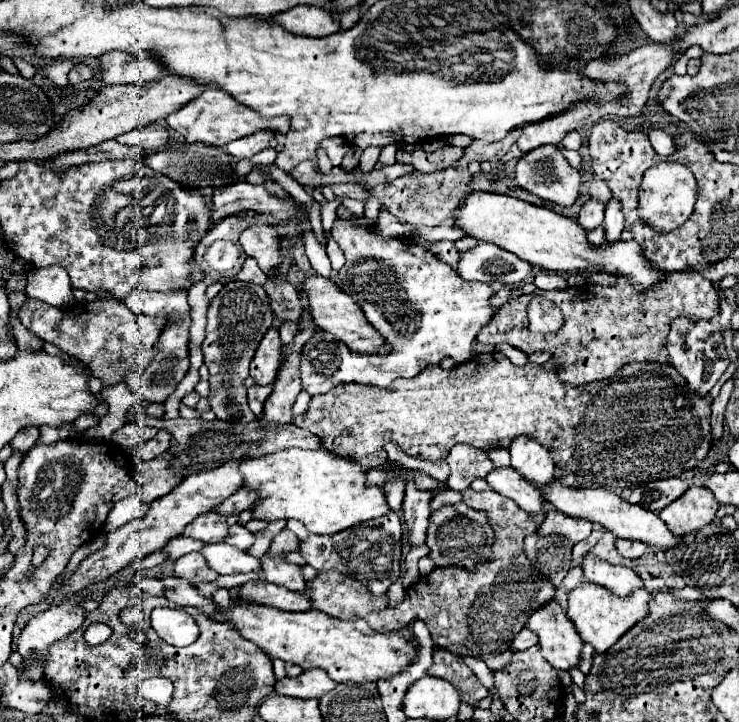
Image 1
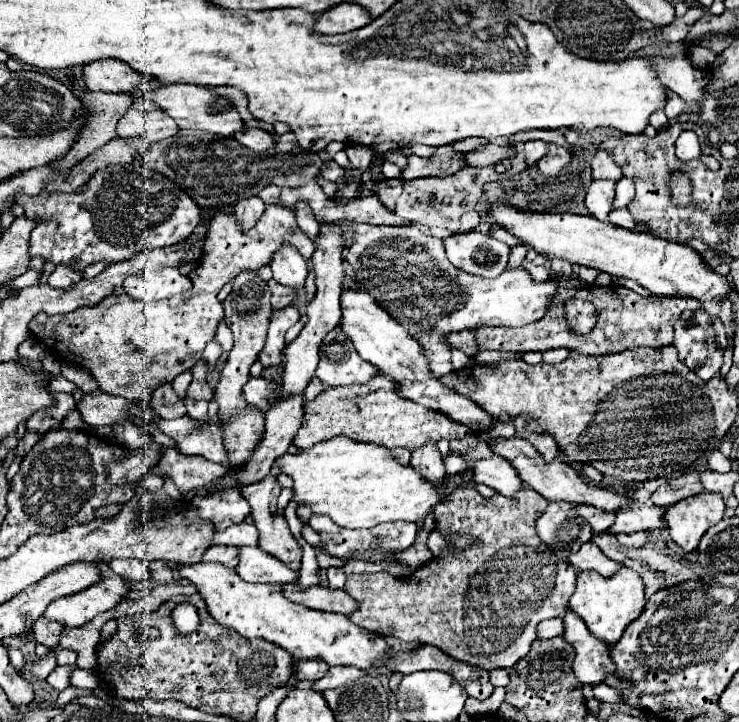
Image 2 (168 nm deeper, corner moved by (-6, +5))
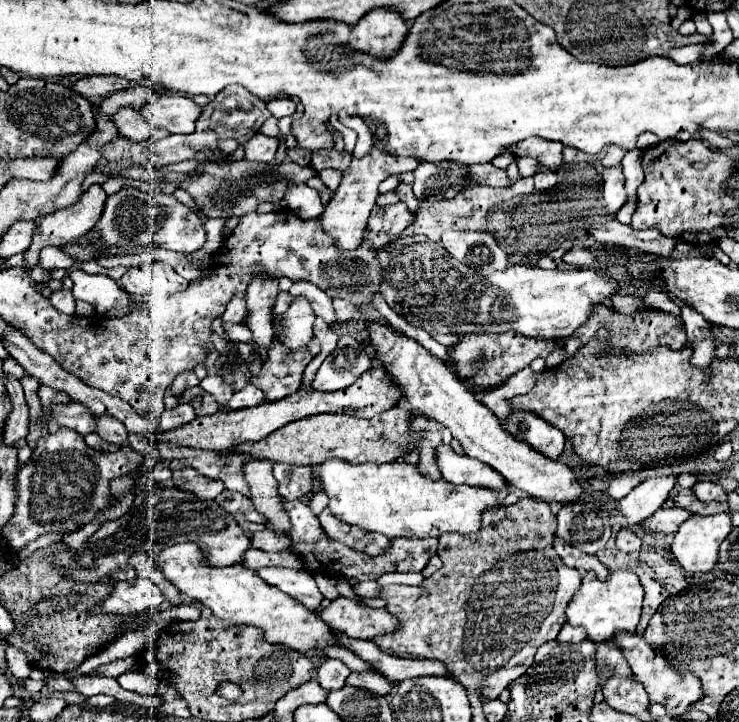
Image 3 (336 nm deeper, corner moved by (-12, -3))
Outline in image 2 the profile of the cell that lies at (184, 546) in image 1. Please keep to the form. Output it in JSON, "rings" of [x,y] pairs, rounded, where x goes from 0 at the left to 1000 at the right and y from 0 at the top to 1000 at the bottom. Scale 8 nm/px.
{"rings":[[[325,723],[311,729],[303,737],[290,740],[290,753],[311,753],[311,756],[346,756],[349,753],[349,734],[344,726]]]}

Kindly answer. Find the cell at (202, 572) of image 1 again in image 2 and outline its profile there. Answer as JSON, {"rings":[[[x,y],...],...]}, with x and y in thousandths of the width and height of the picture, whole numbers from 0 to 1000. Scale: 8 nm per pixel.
{"rings":[[[284,756],[276,770],[273,778],[298,778],[309,787],[319,787],[322,781],[322,762],[317,756]]]}

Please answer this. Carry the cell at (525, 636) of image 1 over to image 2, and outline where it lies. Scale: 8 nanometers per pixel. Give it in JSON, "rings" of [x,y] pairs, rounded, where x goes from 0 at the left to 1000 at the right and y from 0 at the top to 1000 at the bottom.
{"rings":[[[758,856],[736,859],[733,864],[728,864],[728,884],[747,884],[747,881],[755,881],[758,875],[760,875],[760,859]]]}

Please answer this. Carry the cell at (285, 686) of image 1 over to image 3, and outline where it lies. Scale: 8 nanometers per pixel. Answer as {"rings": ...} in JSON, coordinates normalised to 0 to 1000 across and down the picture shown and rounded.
{"rings":[[[493,928],[493,931],[476,931],[471,936],[471,950],[484,950],[484,953],[503,956],[512,964],[525,964],[528,956],[530,956],[530,950],[536,950],[536,947],[528,945],[528,942],[522,942],[520,936],[514,936],[509,931]]]}

